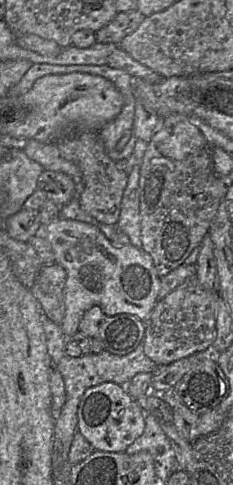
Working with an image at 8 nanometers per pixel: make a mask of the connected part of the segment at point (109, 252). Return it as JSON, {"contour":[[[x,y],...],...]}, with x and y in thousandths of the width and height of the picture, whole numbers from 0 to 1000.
{"contour":[[[249,447],[180,468],[180,485],[206,495],[236,528],[236,542],[283,561],[275,592],[279,647],[258,674],[288,695],[326,689],[361,645],[395,631],[421,631],[468,652],[515,645],[579,649],[631,660],[678,619],[691,573],[678,569],[652,530],[562,503],[494,507],[438,480],[421,466],[313,452]]]}

